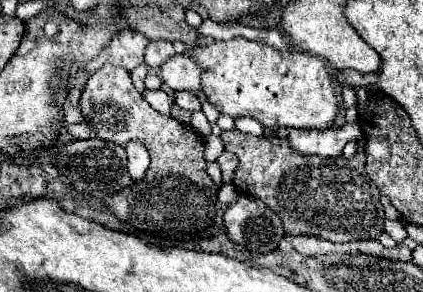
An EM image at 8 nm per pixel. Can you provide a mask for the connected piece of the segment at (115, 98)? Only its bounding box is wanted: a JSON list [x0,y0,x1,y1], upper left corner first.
[80,65,224,247]

